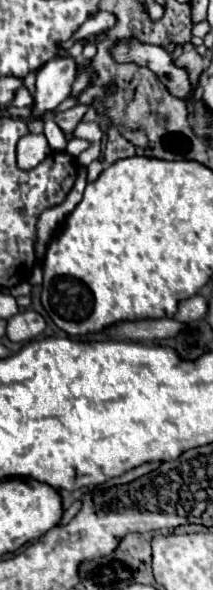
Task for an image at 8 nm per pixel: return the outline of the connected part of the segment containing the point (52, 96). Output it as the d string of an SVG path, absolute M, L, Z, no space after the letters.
M57 56L43 64L37 74L37 94L35 94L35 116L41 116L65 98L71 96L71 86L77 78L77 60L71 56Z

